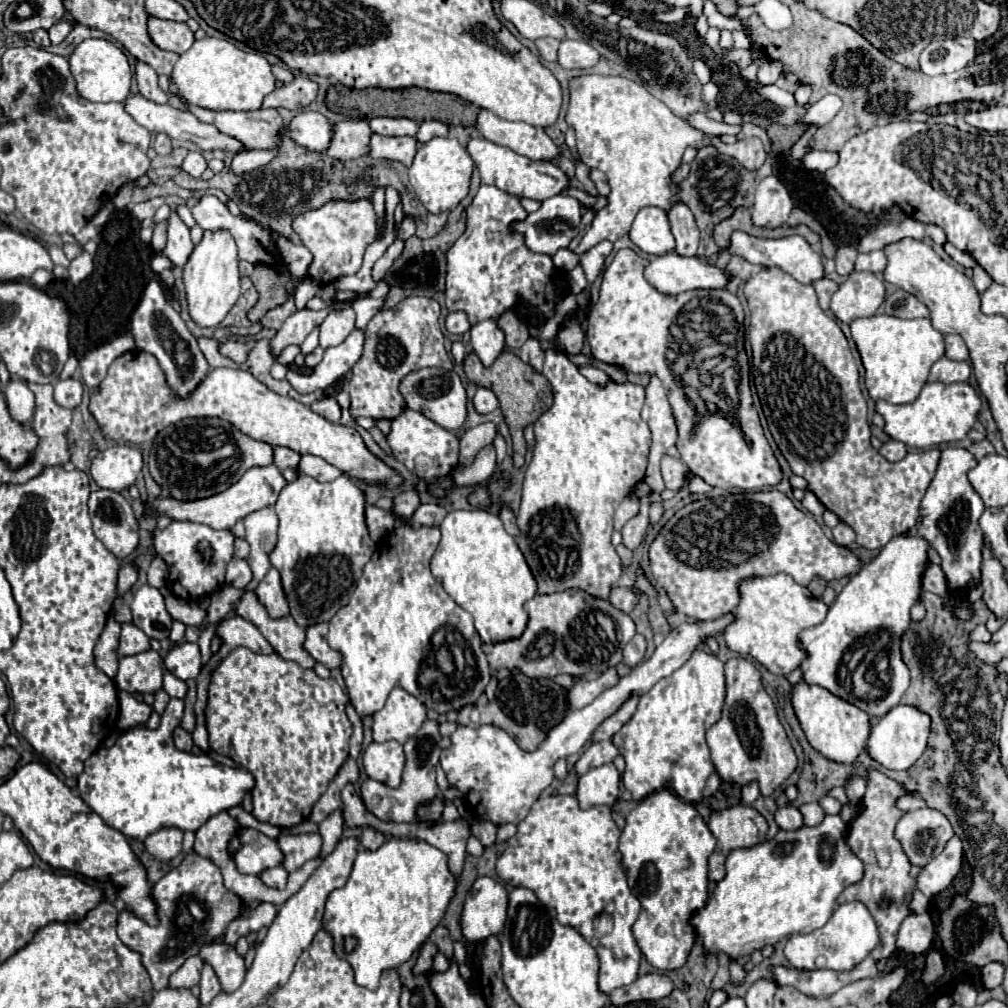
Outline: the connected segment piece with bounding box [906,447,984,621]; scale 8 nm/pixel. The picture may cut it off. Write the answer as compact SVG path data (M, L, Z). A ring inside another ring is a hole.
M948 447L942 451L940 463L938 463L938 471L920 503L920 517L916 521L916 525L906 533L906 535L914 535L914 537L922 537L926 539L942 557L942 571L946 575L946 583L948 583L948 597L944 599L944 607L950 609L954 619L962 619L962 621L970 621L974 617L974 607L968 605L964 599L958 597L958 593L966 593L970 591L972 583L980 583L980 563L982 563L982 529L978 527L978 519L984 513L984 503L980 499L980 495L974 491L974 487L968 481L968 471L976 465L976 459L970 451L962 449L962 447Z

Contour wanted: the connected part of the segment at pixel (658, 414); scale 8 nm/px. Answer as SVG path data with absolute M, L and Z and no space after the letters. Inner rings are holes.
M656 375L650 377L646 387L646 403L642 409L642 419L648 423L652 431L652 447L650 447L650 461L646 469L644 481L650 485L652 491L660 493L664 489L664 481L660 481L660 457L672 447L678 439L678 431L672 419L672 409L666 397L666 391Z

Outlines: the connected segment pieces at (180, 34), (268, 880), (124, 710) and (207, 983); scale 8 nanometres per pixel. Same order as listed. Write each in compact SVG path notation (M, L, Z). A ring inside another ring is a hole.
M150 17L148 19L148 33L160 49L174 51L178 55L188 51L190 45L194 43L194 33L188 29L186 23L176 23L176 21L164 21L164 19Z
M272 867L272 869L266 869L258 875L262 879L264 885L268 887L274 887L274 889L284 889L286 887L286 879L288 879L288 871L284 867Z
M120 691L120 717L118 717L118 725L120 729L130 729L136 725L144 725L152 713L152 707L136 701L128 691Z
M206 963L202 969L202 981L200 981L200 1003L206 1005L206 1001L212 1001L218 993L220 993L220 981L214 969Z

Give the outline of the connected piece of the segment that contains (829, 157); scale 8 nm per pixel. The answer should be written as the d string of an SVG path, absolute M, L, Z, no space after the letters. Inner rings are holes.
M810 151L800 161L804 163L804 167L808 171L824 173L826 169L830 169L830 167L834 167L838 163L838 153L830 153L830 151Z

